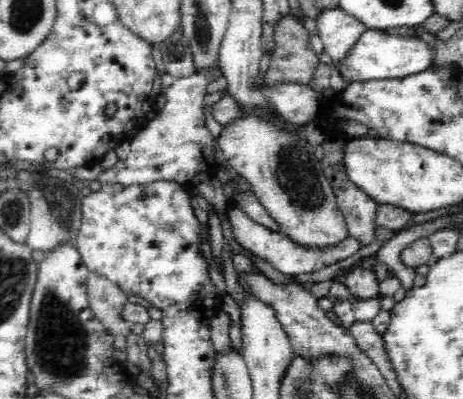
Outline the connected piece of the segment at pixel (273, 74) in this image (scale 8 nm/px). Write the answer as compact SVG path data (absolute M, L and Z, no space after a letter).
M285 18L281 26L273 26L273 42L275 45L262 84L295 82L307 85L320 63L311 47L307 29L299 20Z

